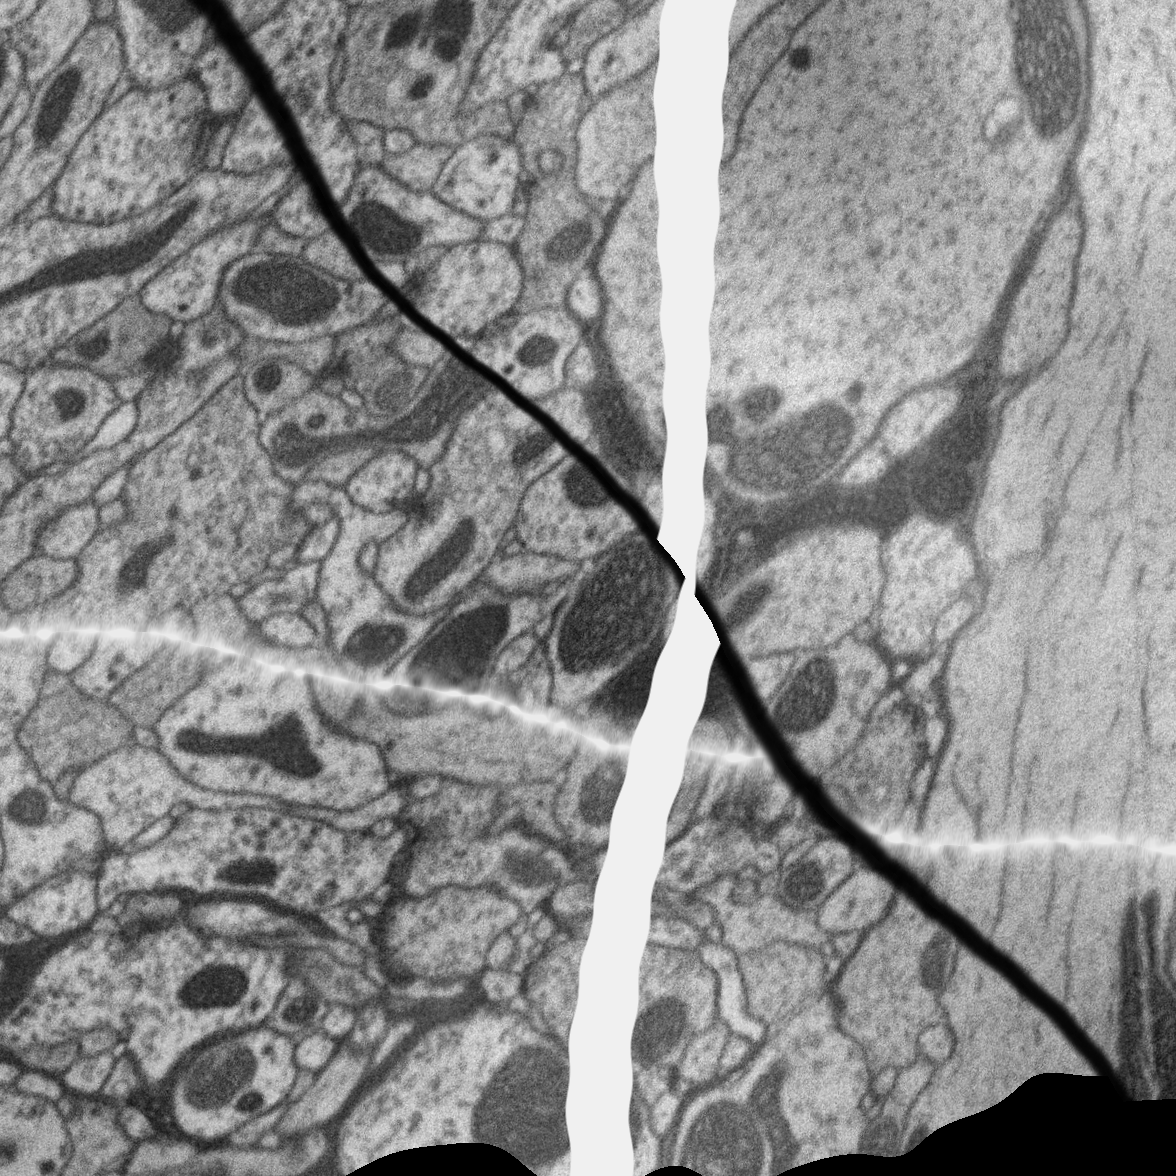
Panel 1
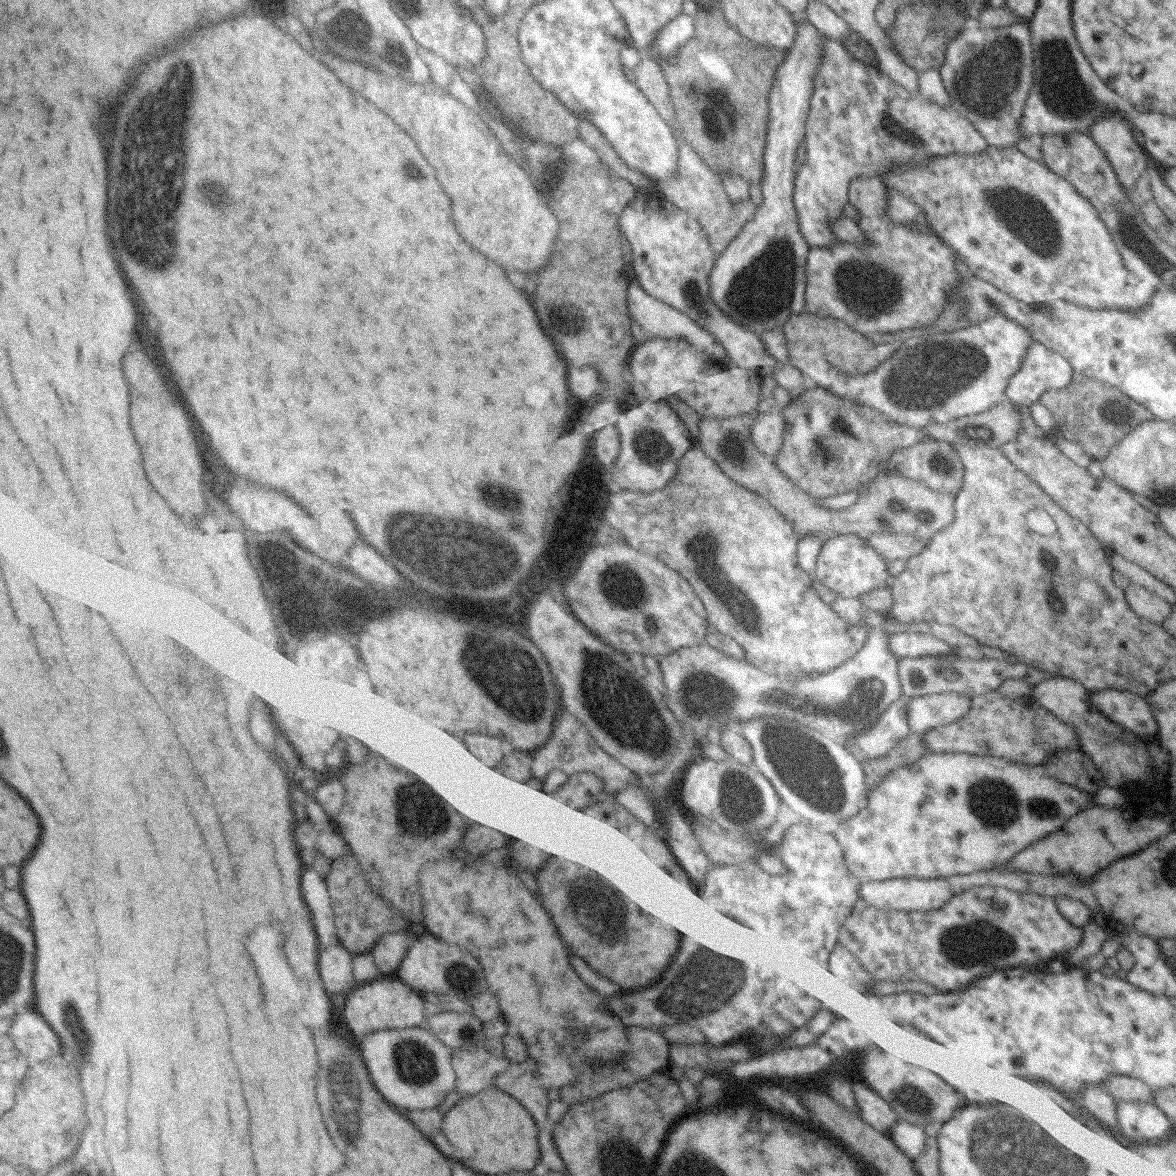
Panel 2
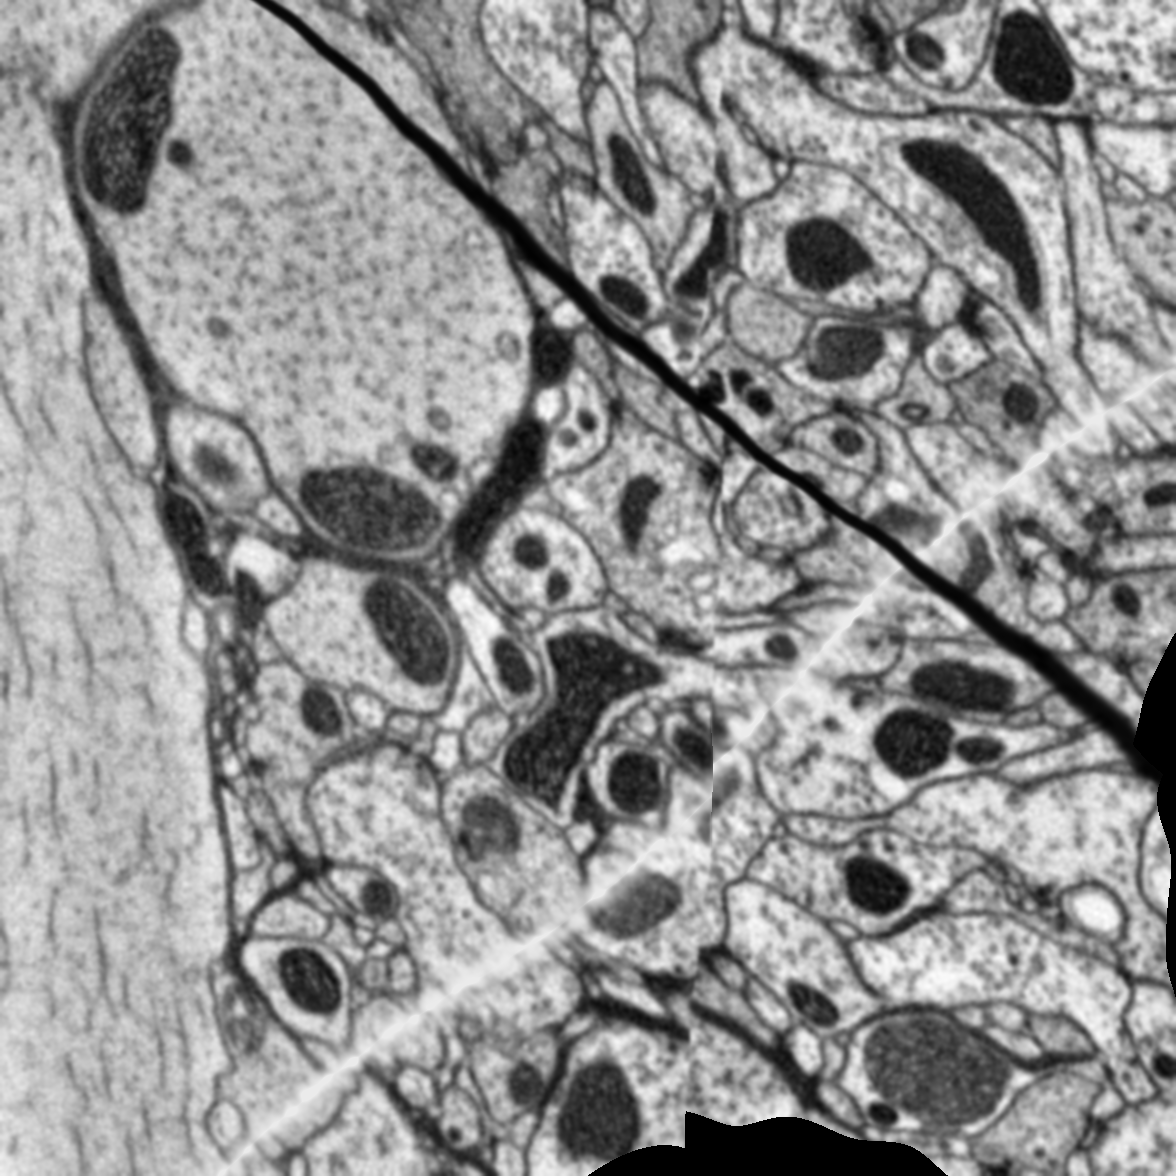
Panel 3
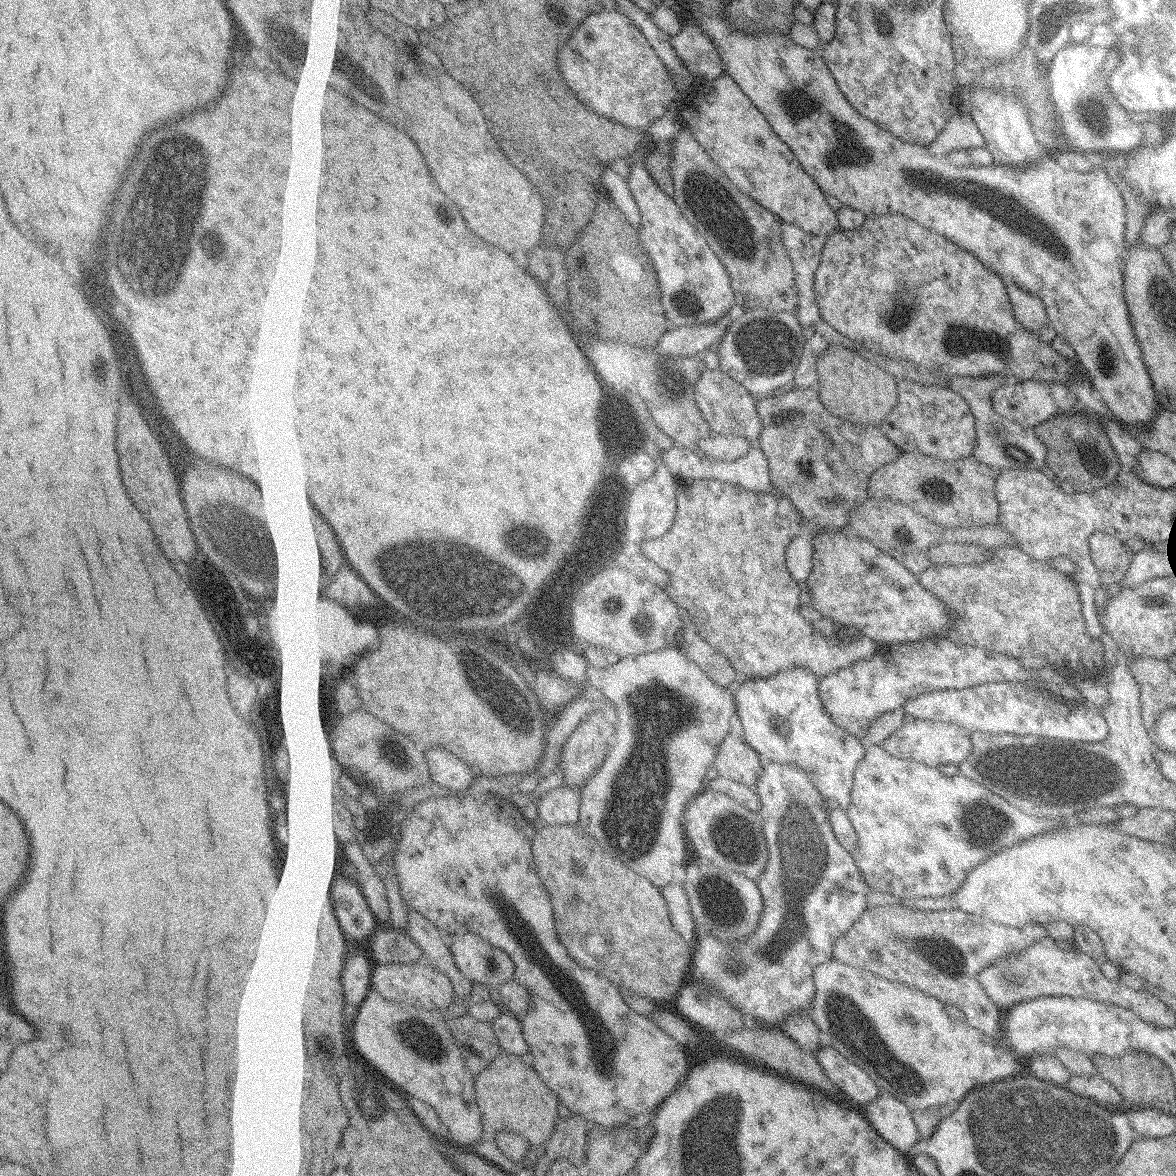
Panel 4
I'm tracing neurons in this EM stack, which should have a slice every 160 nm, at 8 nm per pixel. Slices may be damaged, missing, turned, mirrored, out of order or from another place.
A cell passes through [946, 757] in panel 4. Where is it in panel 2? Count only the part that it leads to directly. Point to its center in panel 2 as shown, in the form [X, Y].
[926, 712]

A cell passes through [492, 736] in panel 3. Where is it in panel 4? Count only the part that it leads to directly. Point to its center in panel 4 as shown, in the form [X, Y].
[586, 749]

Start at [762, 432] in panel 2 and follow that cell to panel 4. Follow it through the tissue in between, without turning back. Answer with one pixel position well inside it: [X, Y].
[718, 447]

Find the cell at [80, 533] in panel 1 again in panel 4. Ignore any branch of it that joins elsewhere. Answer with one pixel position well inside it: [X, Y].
[1062, 778]

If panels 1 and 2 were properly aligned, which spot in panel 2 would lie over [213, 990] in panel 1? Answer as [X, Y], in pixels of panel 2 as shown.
[1030, 1061]

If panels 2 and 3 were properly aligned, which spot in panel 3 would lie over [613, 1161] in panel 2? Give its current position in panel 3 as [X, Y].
[522, 1080]

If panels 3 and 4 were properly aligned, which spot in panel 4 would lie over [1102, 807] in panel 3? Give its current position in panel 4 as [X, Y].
[1169, 886]

